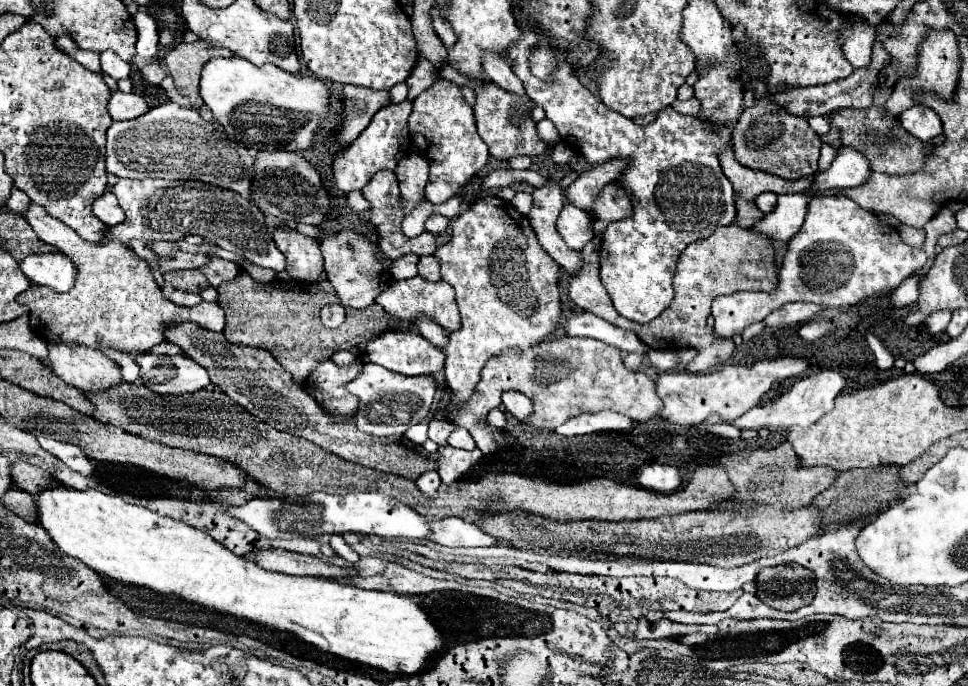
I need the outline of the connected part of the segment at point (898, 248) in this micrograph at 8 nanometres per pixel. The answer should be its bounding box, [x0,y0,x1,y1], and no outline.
[713,196,928,338]

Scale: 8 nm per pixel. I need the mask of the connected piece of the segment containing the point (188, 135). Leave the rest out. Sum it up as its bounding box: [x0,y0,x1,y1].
[107,102,253,200]

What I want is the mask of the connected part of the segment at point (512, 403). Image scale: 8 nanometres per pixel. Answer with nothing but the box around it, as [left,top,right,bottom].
[503,390,533,420]

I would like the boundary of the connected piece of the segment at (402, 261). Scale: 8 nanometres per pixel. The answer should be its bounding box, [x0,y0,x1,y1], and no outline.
[389,254,419,280]

